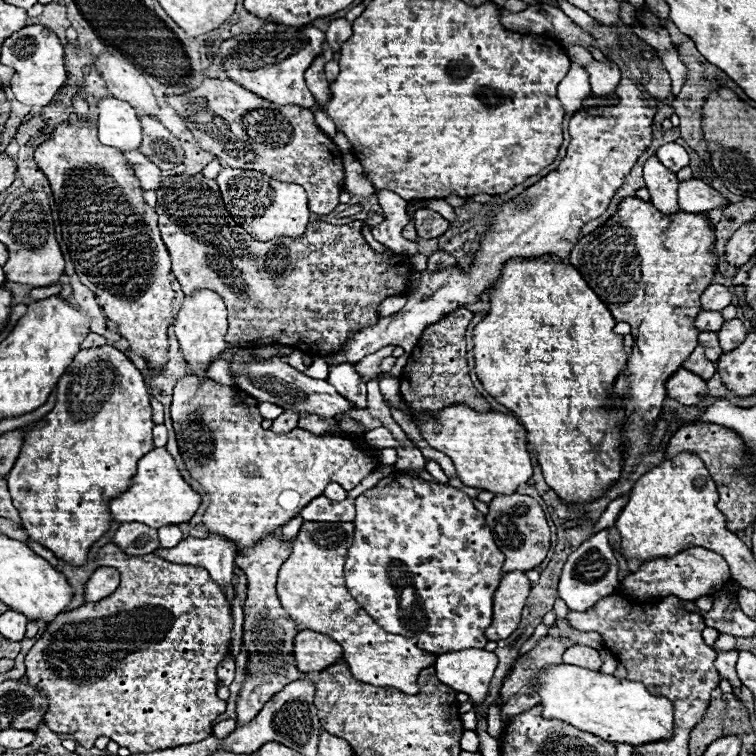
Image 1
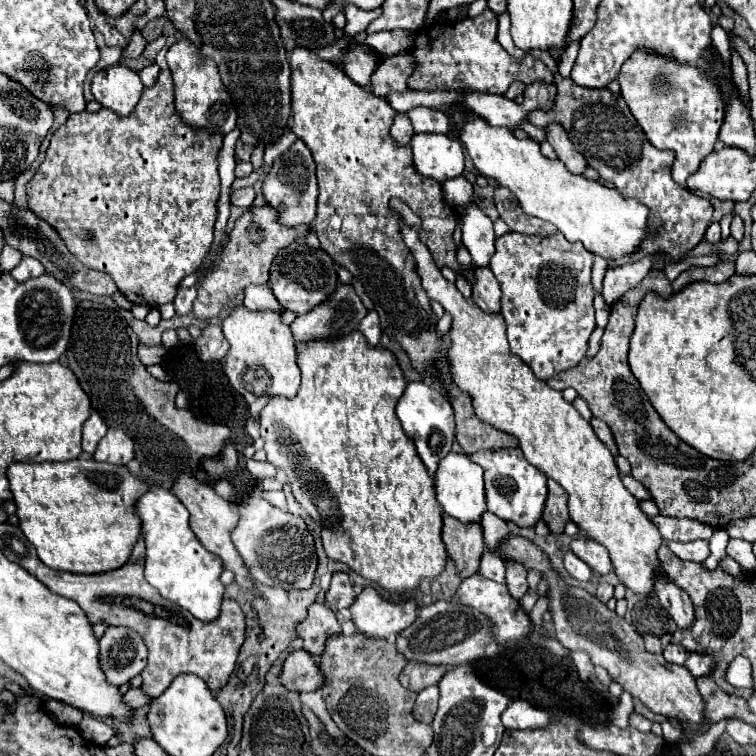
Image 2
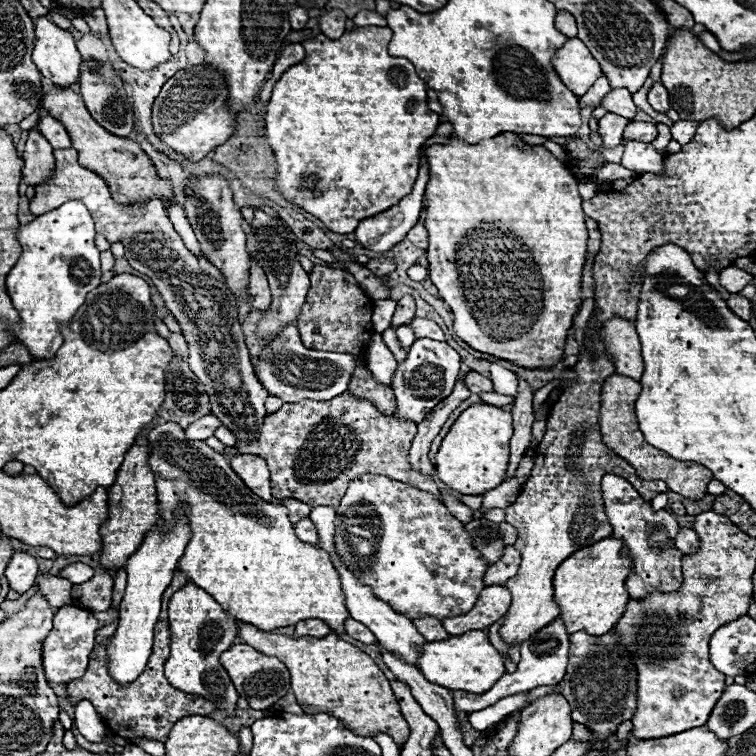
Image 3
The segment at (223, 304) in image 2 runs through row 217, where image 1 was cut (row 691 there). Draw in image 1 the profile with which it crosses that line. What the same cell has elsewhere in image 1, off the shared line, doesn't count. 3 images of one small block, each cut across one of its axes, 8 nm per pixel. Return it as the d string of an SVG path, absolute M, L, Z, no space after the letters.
M270 534L260 544L240 552L236 556L236 566L240 566L248 578L248 598L244 606L244 644L248 648L248 674L244 686L238 694L238 726L248 724L256 714L264 708L264 702L270 700L280 688L286 684L304 678L304 674L294 664L294 636L298 634L298 626L290 620L290 616L280 606L276 596L276 578L282 562L290 556L292 542L282 542L280 536Z

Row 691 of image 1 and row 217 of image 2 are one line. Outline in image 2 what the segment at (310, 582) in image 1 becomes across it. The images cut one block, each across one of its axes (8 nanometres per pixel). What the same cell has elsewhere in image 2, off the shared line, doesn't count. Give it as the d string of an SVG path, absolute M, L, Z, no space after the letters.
M390 200L388 208L392 212L396 212L402 220L402 228L400 234L406 242L406 246L410 248L414 262L416 262L416 272L422 280L422 286L428 294L430 300L436 300L442 304L444 312L452 316L452 326L450 326L450 348L446 350L446 358L450 362L450 376L452 382L458 386L460 392L468 394L472 398L472 408L476 412L476 416L494 426L500 428L506 434L512 434L514 438L518 438L520 442L520 450L524 452L524 456L534 464L540 466L540 470L544 470L546 476L554 478L566 492L568 492L568 508L570 508L570 518L578 524L578 528L594 542L606 546L614 572L618 574L620 582L628 588L632 588L634 592L640 594L650 594L652 586L654 586L654 568L660 568L658 558L656 558L656 550L662 546L662 536L658 532L658 528L648 520L648 516L638 508L636 498L622 486L620 476L618 476L618 468L614 464L614 458L610 454L610 450L600 442L600 438L596 436L594 428L590 426L590 422L586 422L572 404L568 404L562 398L562 392L552 390L546 382L538 380L536 376L532 376L532 370L518 358L512 356L508 342L506 342L506 324L504 318L500 314L488 314L482 308L478 308L476 304L468 302L456 288L456 284L448 282L440 268L434 264L430 250L420 242L420 218L400 200Z

